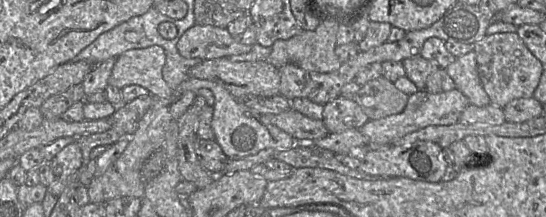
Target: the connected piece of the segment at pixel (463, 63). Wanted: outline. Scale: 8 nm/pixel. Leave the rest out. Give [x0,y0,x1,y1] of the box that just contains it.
[446,51,491,107]

